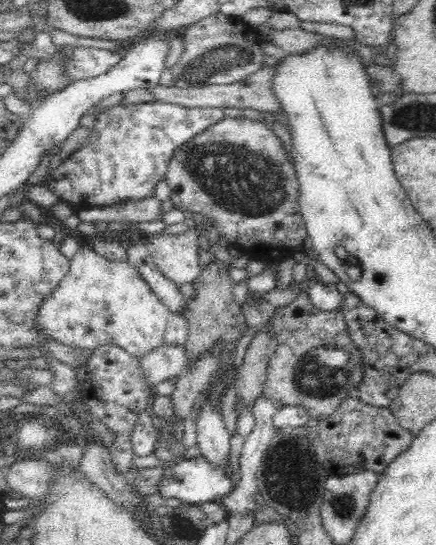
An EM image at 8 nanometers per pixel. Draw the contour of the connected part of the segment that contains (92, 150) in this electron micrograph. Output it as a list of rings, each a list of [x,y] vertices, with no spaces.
[[[120,102],[106,107],[98,112],[94,125],[84,146],[80,146],[70,158],[60,167],[56,167],[49,175],[41,180],[40,184],[51,190],[62,202],[78,207],[112,206],[124,204],[130,200],[154,197],[156,184],[165,178],[168,162],[183,144],[212,124],[220,122],[224,116],[224,108],[188,108],[177,104],[160,102],[144,102],[134,104]]]

